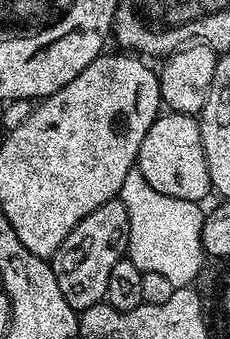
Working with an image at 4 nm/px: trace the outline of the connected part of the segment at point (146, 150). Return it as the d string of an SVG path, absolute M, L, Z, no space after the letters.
M162 112L155 123L151 123L147 135L143 135L136 168L140 169L143 179L155 187L155 191L171 195L171 199L204 202L213 184L207 167L207 155L203 151L200 120L191 113Z

